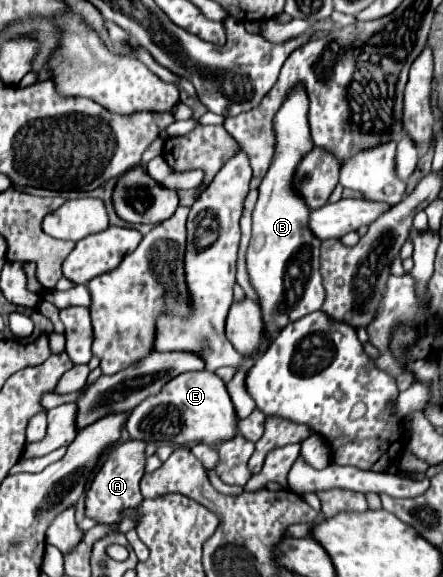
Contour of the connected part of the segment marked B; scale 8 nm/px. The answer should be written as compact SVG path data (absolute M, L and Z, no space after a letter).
M295 86L275 116L277 150L273 164L259 186L259 200L253 210L253 234L247 248L247 274L251 288L257 292L267 338L275 338L287 324L315 312L325 300L319 274L321 240L307 230L309 208L297 196L291 182L299 160L313 148L307 110L309 100L305 90Z

